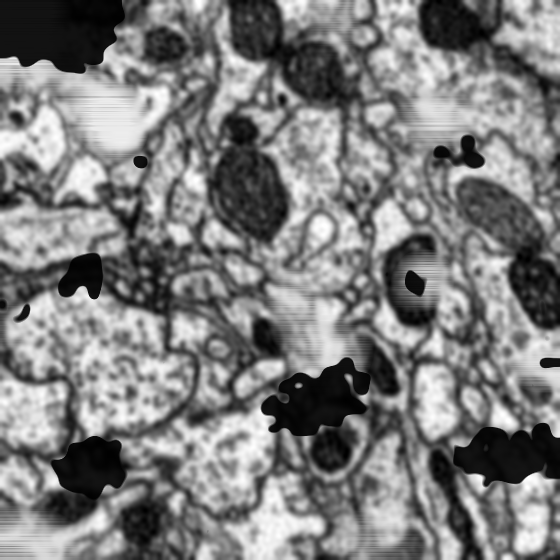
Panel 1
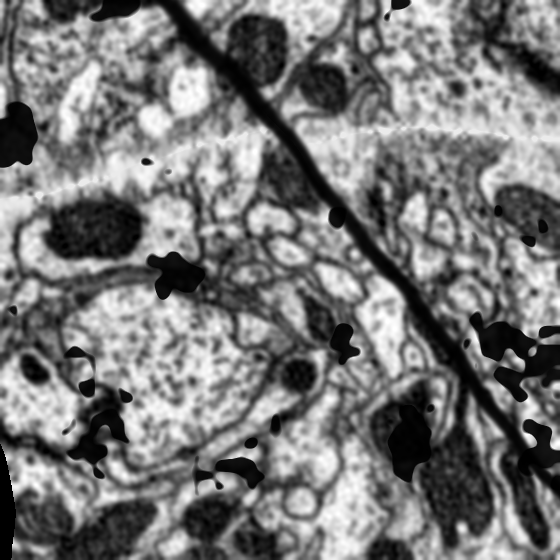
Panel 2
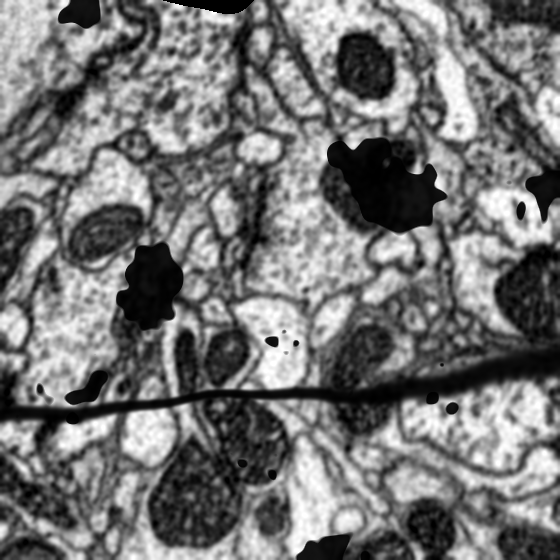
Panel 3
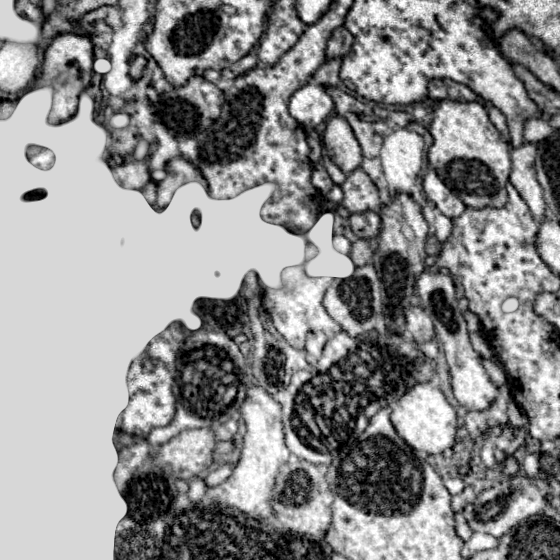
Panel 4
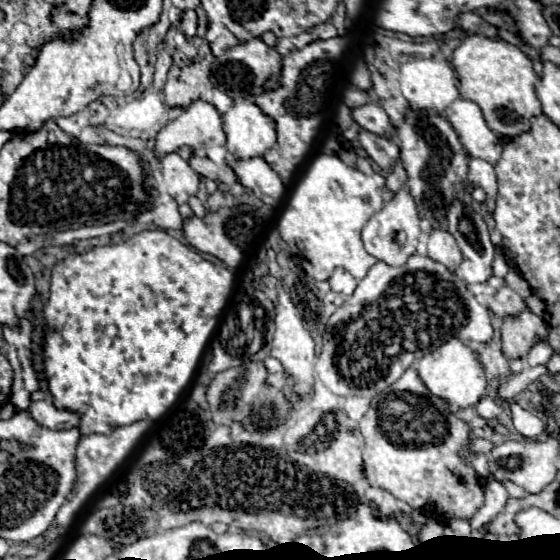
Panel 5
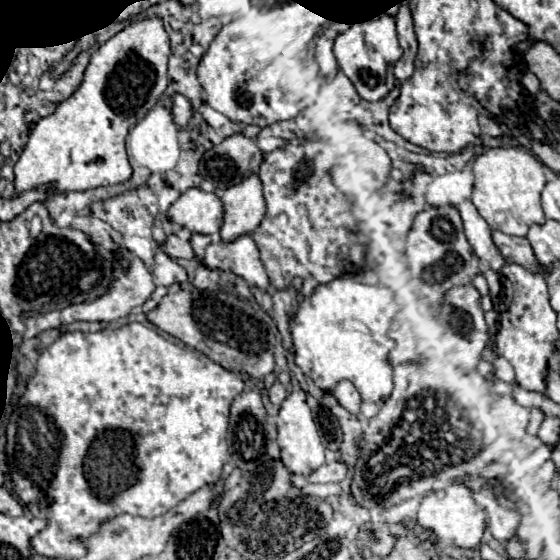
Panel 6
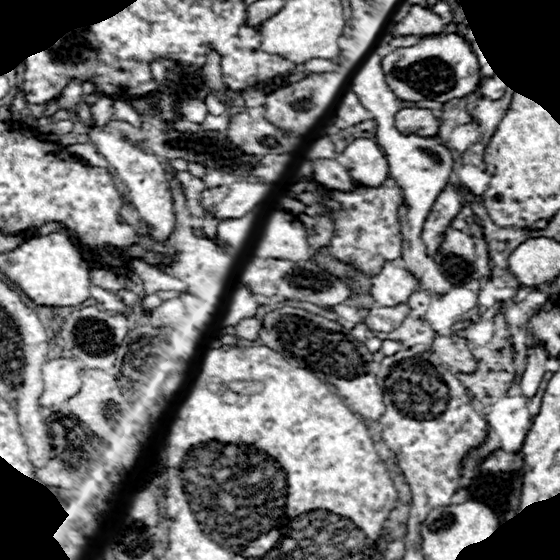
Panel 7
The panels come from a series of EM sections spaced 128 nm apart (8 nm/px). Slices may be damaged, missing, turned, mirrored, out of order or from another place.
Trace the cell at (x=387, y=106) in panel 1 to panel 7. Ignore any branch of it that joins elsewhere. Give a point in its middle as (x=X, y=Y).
(x=367, y=167)

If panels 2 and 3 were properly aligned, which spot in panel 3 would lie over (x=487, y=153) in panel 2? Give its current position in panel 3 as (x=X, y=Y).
(x=154, y=175)

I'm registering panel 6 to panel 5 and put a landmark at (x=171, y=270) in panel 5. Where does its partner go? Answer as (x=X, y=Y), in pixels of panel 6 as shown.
(x=156, y=362)

